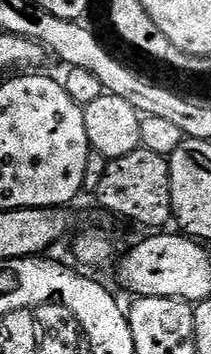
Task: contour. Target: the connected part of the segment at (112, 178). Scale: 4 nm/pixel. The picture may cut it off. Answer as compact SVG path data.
M146 149L130 152L130 156L113 158L109 161L106 172L102 176L102 181L98 183L98 188L94 192L96 202L104 210L109 210L112 214L117 214L120 218L129 218L132 222L137 222L140 226L152 226L148 228L164 228L169 221L173 221L172 212L172 189L170 188L170 168L168 158L162 154L155 154Z

